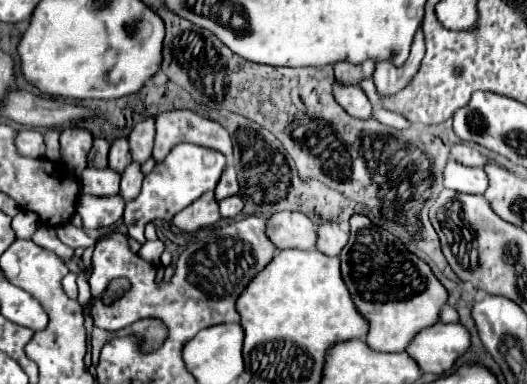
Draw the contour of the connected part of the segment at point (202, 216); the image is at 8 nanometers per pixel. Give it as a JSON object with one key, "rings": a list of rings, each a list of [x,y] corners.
{"rings":[[[204,193],[204,197],[196,201],[196,205],[188,205],[188,209],[182,209],[172,219],[172,223],[186,233],[194,233],[196,229],[202,229],[218,221],[220,221],[220,211],[214,193]]]}

